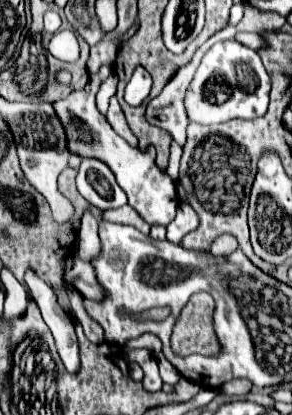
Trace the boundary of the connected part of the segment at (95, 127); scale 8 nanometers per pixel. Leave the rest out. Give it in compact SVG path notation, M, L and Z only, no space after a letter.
M107 65L99 67L99 71L89 77L89 83L85 85L85 89L73 91L67 99L53 103L55 115L63 123L63 129L67 135L67 149L79 157L95 157L103 161L113 171L119 187L127 195L129 205L139 213L139 217L143 217L149 225L167 227L175 217L179 195L175 189L175 181L163 169L157 167L155 147L149 145L145 151L139 147L131 147L123 137L119 137L113 131L113 127L107 123L107 119L101 115L101 111L95 105L95 95L99 91L99 85L109 77L109 73L111 69Z

